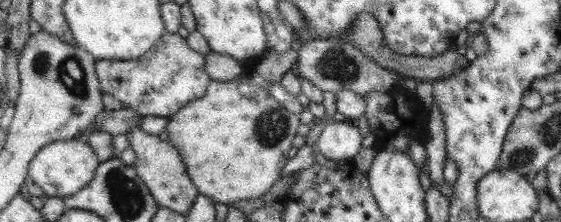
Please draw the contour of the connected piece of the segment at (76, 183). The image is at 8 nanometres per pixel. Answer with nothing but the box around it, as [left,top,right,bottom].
[30,139,98,197]

